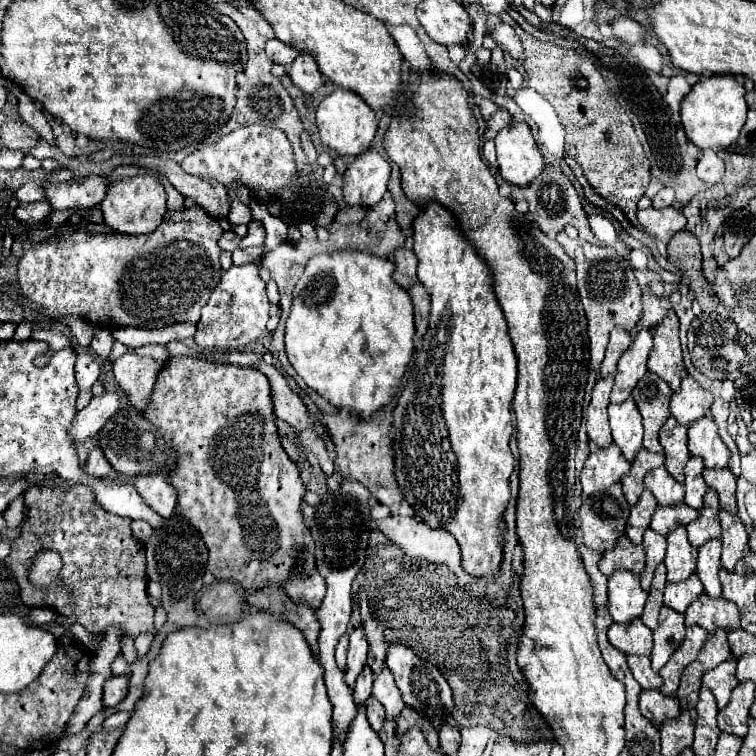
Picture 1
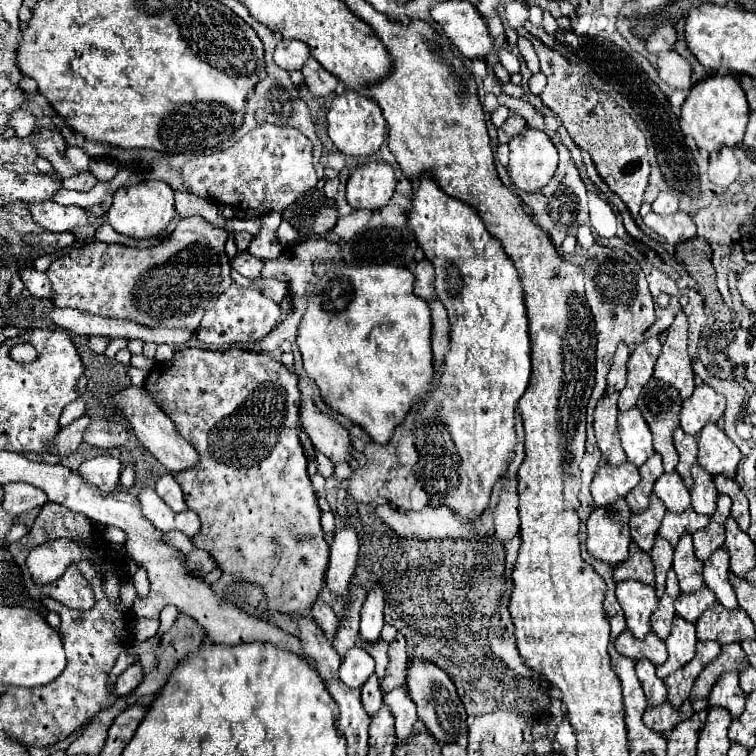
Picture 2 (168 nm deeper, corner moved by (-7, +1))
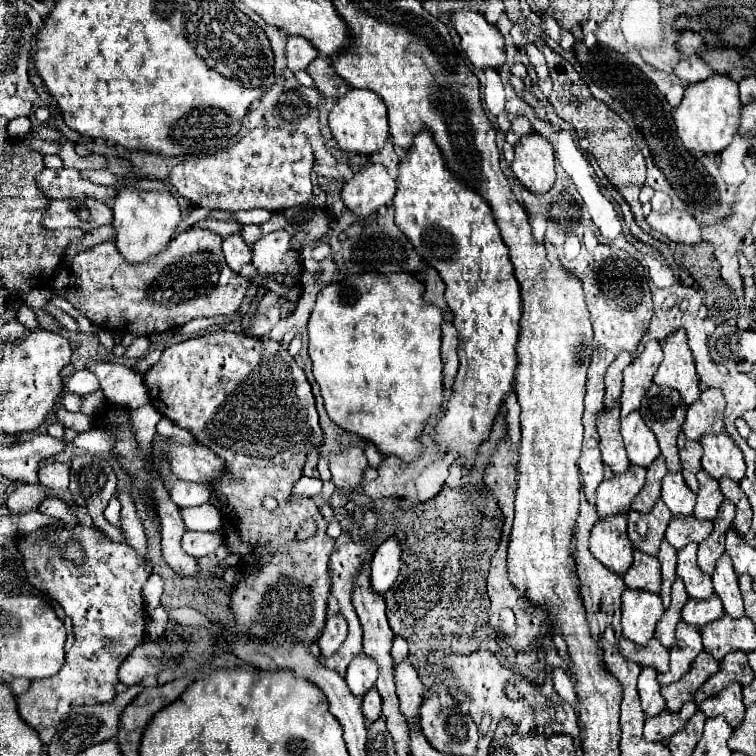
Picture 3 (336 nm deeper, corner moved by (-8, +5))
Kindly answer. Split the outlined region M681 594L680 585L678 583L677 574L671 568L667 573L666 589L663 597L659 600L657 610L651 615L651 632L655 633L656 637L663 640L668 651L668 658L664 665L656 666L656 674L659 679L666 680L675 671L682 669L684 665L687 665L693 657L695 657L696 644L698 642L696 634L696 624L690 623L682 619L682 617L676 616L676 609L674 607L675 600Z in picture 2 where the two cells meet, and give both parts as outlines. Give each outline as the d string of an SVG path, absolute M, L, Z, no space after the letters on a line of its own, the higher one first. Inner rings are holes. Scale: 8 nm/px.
M671 568L667 573L666 589L663 597L659 600L657 610L651 615L651 632L655 633L659 639L667 640L672 628L672 621L676 616L674 607L675 600L681 594L680 585L678 583L677 574Z
M675 616L671 632L665 640L668 658L664 665L656 666L657 677L666 680L687 665L695 657L697 642L696 624Z

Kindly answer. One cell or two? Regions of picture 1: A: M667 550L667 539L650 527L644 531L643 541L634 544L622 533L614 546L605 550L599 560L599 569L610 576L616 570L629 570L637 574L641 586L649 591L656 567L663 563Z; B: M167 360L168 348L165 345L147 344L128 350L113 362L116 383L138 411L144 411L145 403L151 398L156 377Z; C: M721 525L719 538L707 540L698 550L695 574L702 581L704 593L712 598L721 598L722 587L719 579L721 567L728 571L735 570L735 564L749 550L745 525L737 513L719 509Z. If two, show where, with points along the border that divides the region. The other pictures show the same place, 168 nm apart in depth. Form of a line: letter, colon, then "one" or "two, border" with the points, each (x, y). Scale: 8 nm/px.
A: two, border (642, 543), (645, 559), (643, 569), (639, 575)
B: two, border (135, 349), (138, 354), (149, 356), (161, 365)
C: two, border (719, 538), (720, 552), (721, 566)

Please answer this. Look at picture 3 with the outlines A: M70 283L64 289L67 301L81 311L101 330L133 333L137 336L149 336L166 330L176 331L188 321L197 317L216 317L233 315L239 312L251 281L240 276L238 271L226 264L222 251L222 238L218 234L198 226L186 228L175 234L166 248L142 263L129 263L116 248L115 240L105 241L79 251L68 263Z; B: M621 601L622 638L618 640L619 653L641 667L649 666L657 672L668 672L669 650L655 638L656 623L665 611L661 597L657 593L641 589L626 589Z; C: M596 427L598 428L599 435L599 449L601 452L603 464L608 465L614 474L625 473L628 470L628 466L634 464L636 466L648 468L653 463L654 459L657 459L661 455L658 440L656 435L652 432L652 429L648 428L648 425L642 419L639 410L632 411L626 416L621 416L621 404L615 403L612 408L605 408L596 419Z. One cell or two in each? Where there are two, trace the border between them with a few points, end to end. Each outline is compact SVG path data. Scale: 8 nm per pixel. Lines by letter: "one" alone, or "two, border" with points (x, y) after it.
A: one
B: two, border (622, 636), (638, 644), (645, 644), (652, 637), (654, 638)
C: two, border (621, 416), (618, 420), (619, 432), (627, 459), (631, 463)

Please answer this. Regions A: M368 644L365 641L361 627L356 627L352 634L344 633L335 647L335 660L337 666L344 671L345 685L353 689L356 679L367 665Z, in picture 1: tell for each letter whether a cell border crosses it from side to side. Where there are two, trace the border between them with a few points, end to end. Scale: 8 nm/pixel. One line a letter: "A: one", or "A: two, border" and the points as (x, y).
A: two, border (350, 634), (346, 653), (344, 671)

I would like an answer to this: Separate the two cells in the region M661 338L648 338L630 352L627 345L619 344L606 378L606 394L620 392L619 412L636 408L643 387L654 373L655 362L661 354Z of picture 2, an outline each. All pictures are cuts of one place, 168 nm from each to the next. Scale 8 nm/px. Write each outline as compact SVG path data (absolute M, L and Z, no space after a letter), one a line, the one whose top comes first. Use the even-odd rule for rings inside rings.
M652 337L641 342L633 352L630 352L626 385L618 397L619 412L636 408L643 387L653 376L655 362L661 351L661 338Z
M619 344L606 378L606 394L621 392L625 387L629 358L630 350L627 345Z

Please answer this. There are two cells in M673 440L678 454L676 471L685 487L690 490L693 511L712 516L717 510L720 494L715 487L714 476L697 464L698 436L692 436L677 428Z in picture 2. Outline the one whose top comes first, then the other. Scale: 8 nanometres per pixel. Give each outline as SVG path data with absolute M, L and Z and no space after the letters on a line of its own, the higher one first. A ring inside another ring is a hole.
M677 428L673 435L674 447L678 454L677 473L687 489L693 488L691 469L698 461L698 436L687 434Z
M699 464L691 469L693 488L690 489L692 508L695 513L712 516L717 510L720 494L715 487L714 476L709 475Z

